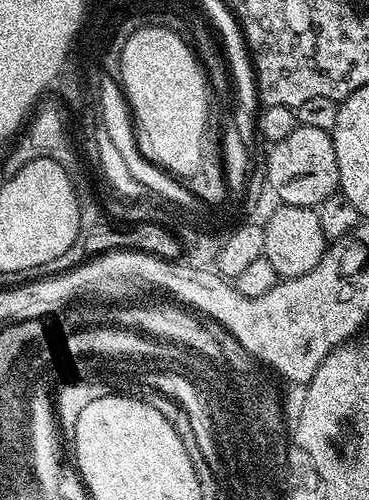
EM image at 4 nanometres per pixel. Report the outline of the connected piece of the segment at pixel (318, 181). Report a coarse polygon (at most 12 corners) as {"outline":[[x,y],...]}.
{"outline":[[298,126],[263,160],[282,205],[316,209],[341,187],[332,135]]}

